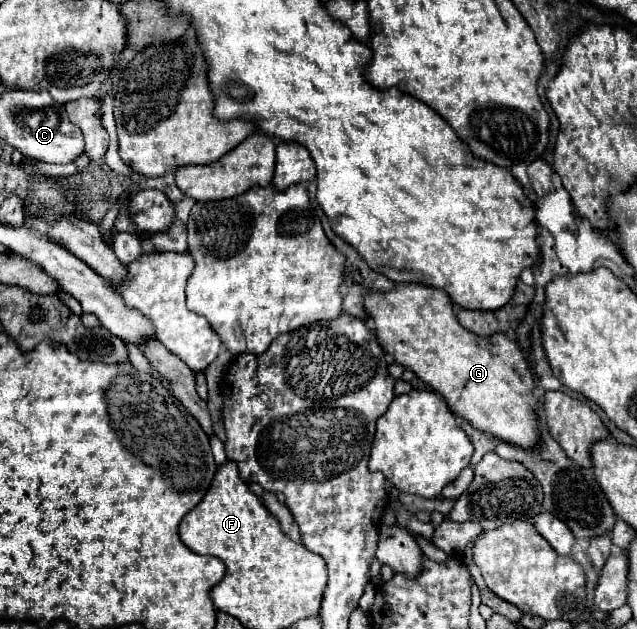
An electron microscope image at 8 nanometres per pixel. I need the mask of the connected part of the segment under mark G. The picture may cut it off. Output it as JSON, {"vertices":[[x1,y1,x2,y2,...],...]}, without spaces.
{"vertices":[[398,284,388,292,370,292,368,296,364,296,364,308,366,314,374,320,374,334,384,352,392,354,394,362,398,362,406,370,412,370,436,394,440,394,456,416,468,420,474,428,510,444,522,448,534,448,538,444,538,422,534,414,538,402,532,396,532,370,514,340,508,340,504,334,470,334,470,330,464,330,458,324,454,304,448,294,424,284]]}

